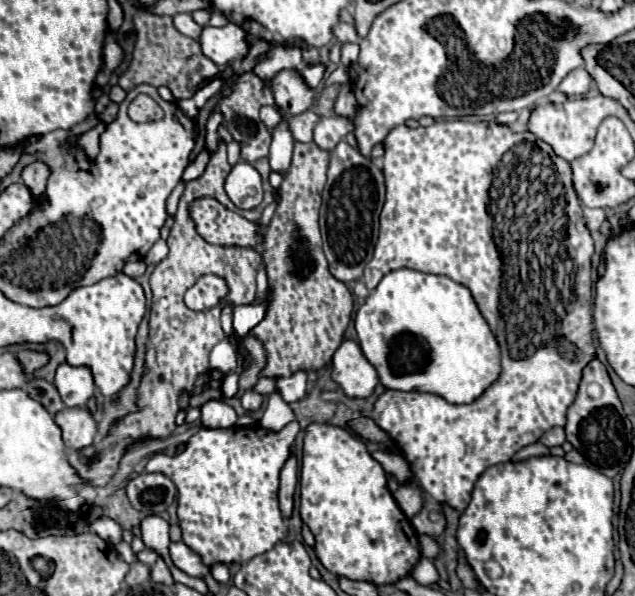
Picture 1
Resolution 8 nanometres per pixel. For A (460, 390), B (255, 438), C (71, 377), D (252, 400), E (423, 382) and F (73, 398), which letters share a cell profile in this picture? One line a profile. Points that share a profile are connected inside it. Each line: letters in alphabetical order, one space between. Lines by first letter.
A E
B
C F
D

